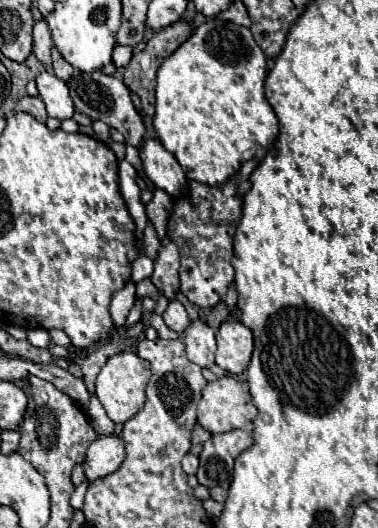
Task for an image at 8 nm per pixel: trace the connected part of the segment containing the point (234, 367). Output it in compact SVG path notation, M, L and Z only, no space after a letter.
M224 321L216 333L216 341L216 365L234 375L244 373L252 357L252 331L240 321Z

